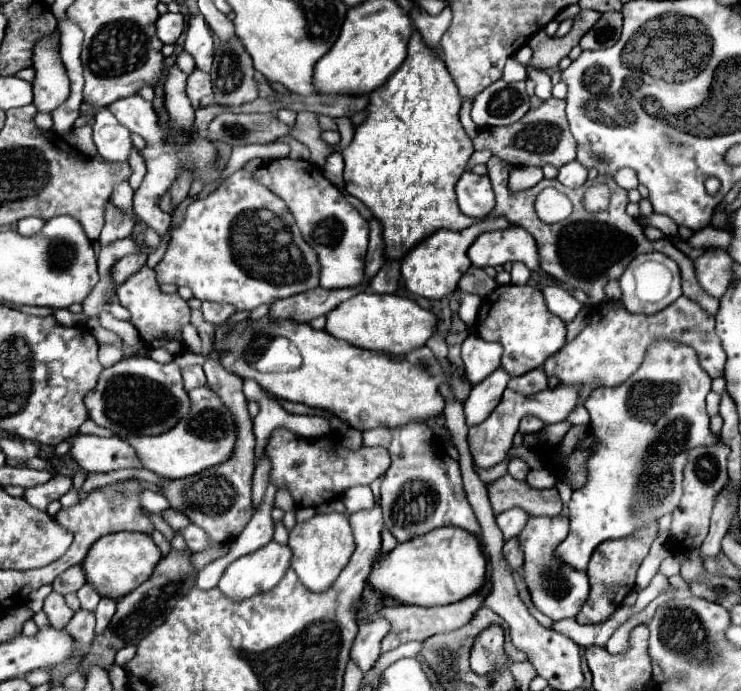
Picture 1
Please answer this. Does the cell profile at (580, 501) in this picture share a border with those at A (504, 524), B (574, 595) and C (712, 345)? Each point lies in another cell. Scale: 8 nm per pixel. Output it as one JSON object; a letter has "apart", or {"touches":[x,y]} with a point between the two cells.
{"A":"apart","B":{"touches":[561,558]},"C":{"touches":[643,360]}}

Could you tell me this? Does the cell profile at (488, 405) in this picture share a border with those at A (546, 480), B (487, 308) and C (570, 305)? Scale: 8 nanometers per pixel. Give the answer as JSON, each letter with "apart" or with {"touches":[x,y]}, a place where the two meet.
{"A":"apart","B":{"touches":[505,371]},"C":"apart"}

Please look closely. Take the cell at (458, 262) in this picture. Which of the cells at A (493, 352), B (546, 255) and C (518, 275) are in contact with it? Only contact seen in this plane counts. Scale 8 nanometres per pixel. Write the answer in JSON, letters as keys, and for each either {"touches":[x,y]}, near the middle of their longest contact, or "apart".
{"A":"apart","B":{"touches":[498,217]},"C":"apart"}

